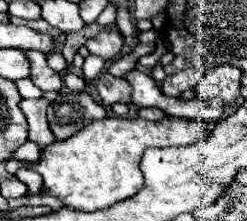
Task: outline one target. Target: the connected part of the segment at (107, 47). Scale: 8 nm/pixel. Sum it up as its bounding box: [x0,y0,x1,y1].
[86,31,122,59]

